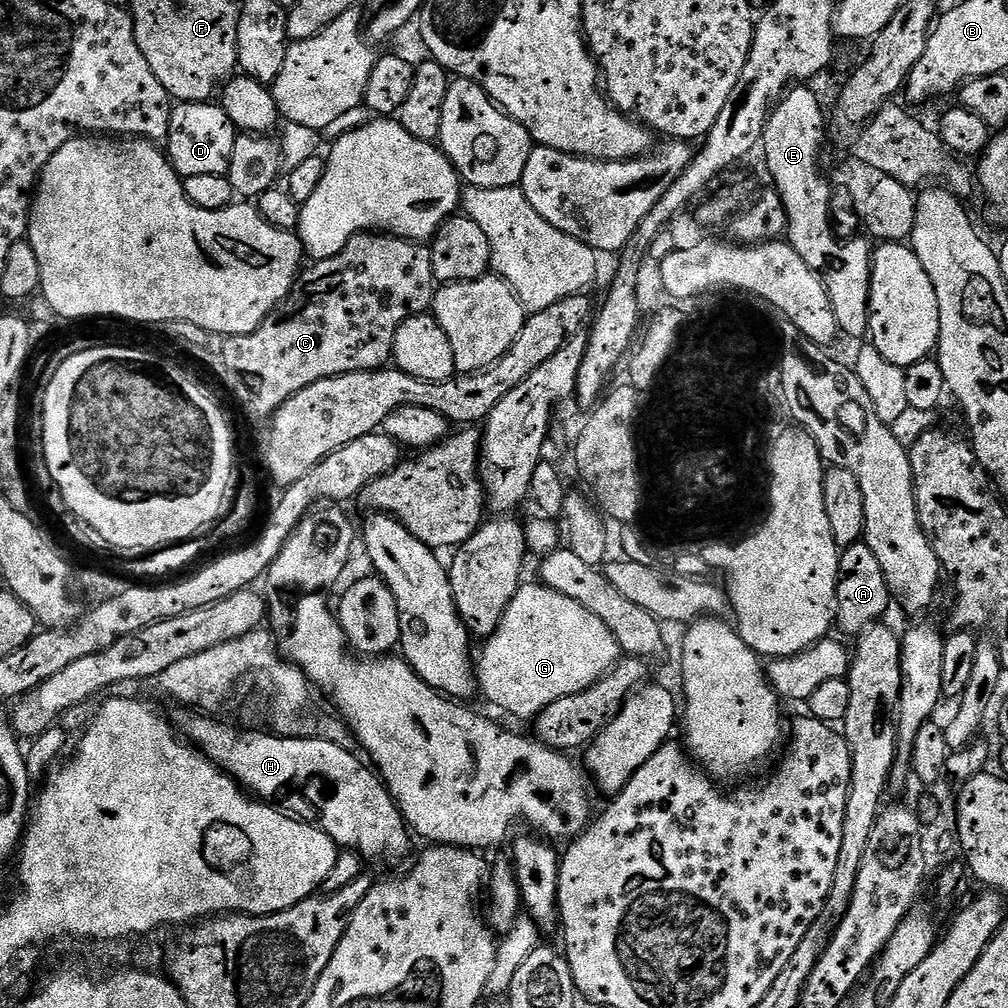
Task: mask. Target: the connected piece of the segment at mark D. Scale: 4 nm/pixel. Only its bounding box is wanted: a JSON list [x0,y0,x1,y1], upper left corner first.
[166,102,238,178]

